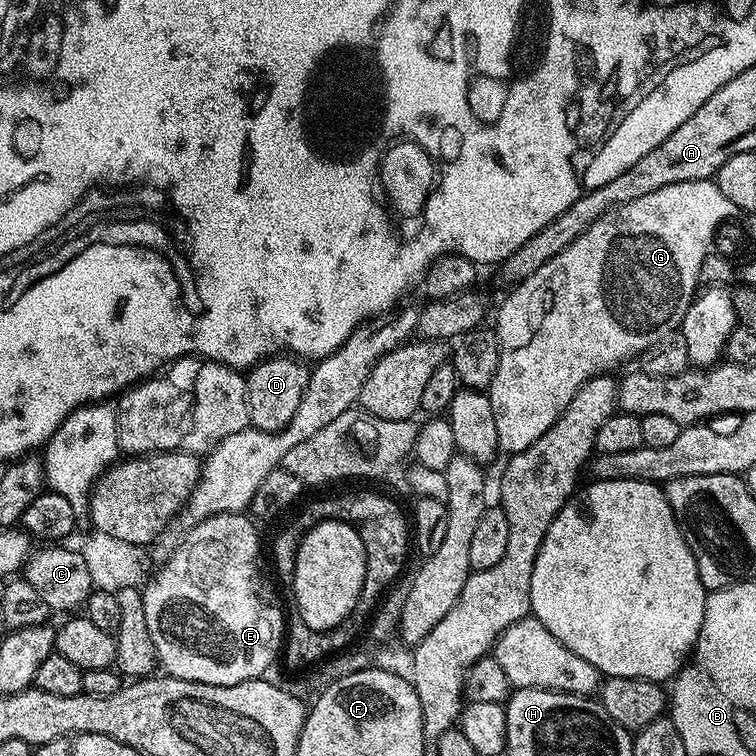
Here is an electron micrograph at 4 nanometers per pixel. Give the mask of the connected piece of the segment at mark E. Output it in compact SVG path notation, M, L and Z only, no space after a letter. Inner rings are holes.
M222 512L217 516L210 516L195 524L183 533L181 542L170 554L168 560L159 565L160 568L152 576L152 581L143 585L144 609L146 610L146 626L150 626L150 638L154 638L154 650L159 667L167 675L177 676L190 682L202 682L214 686L234 686L238 682L255 680L263 677L264 672L271 666L282 652L284 633L286 631L286 616L279 612L272 604L267 604L260 597L260 584L256 581L256 559L260 556L260 536L256 528L247 520L247 515L239 512Z

